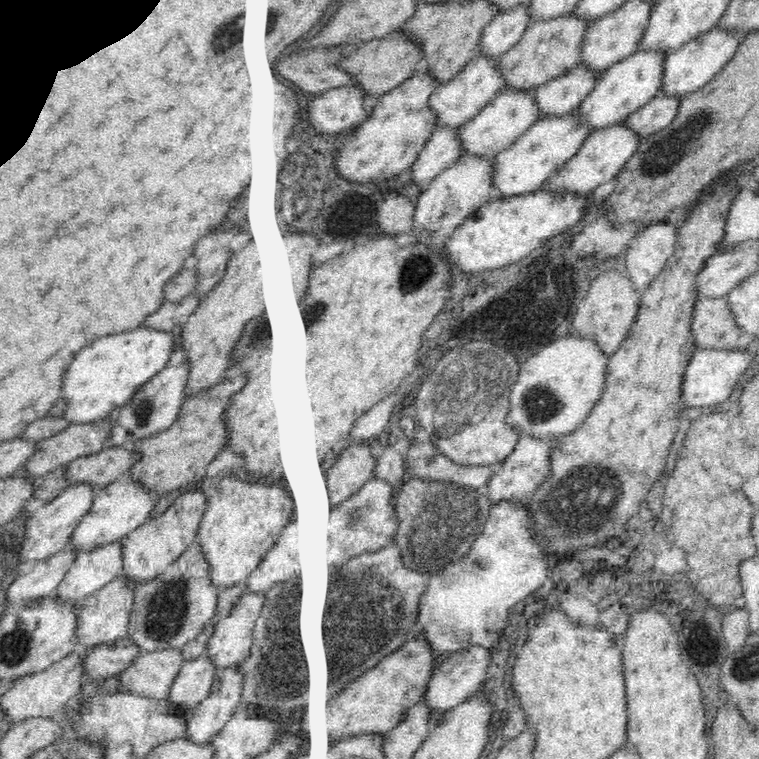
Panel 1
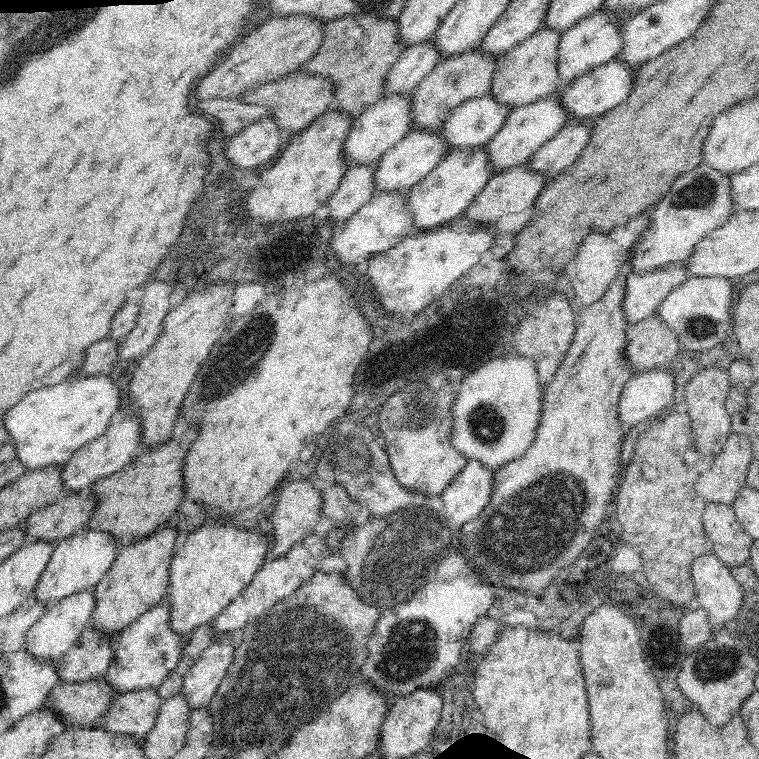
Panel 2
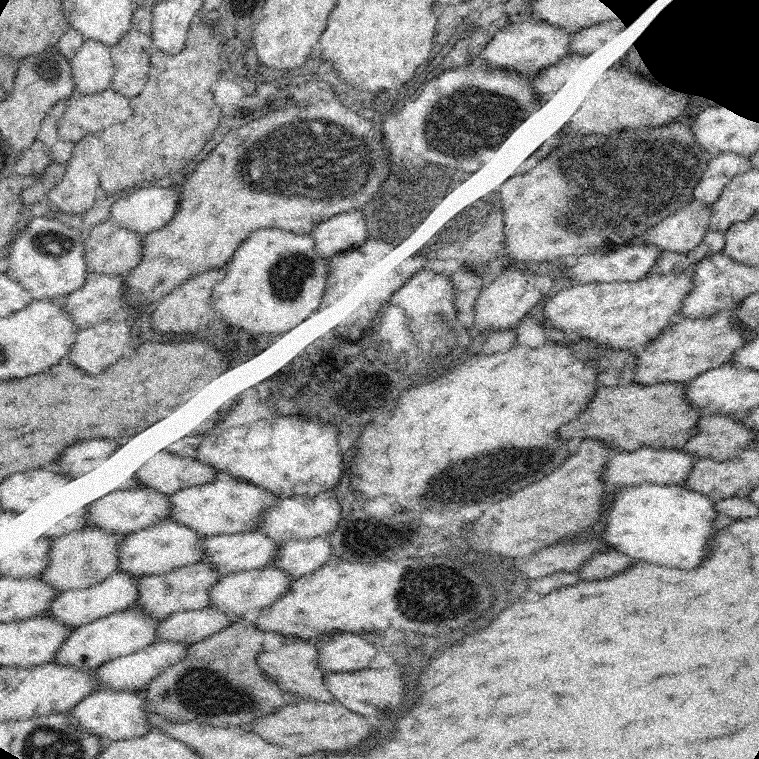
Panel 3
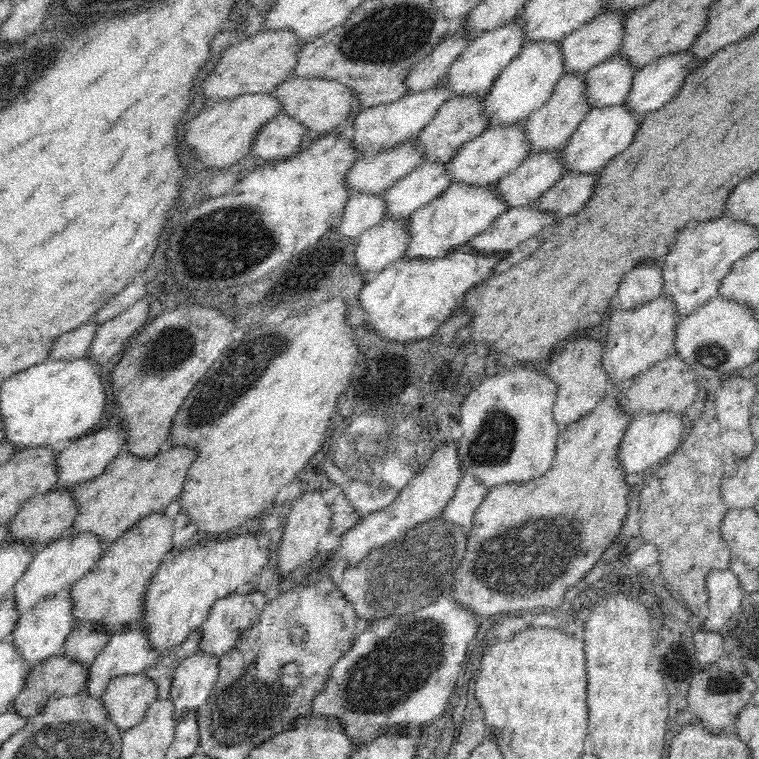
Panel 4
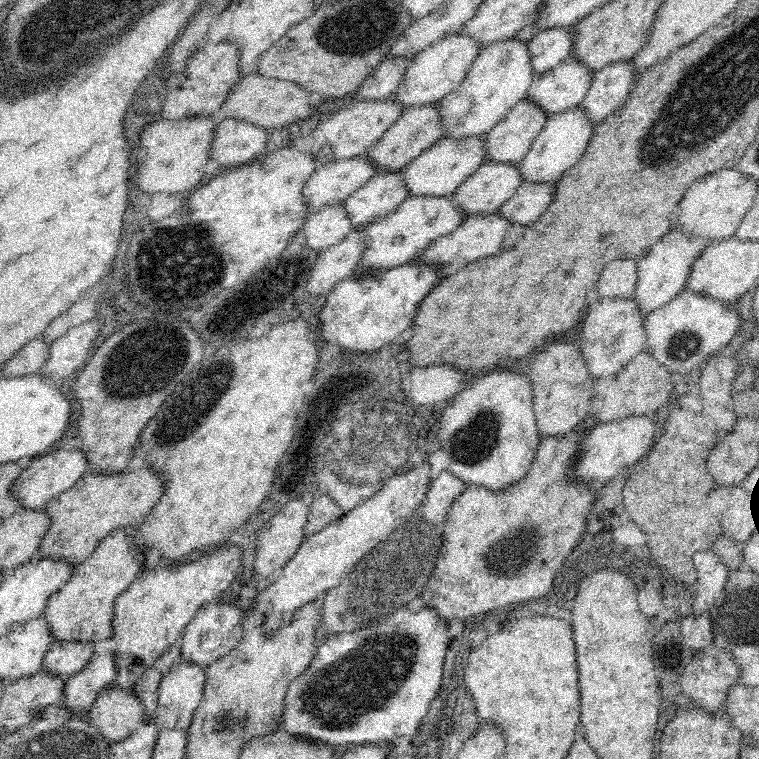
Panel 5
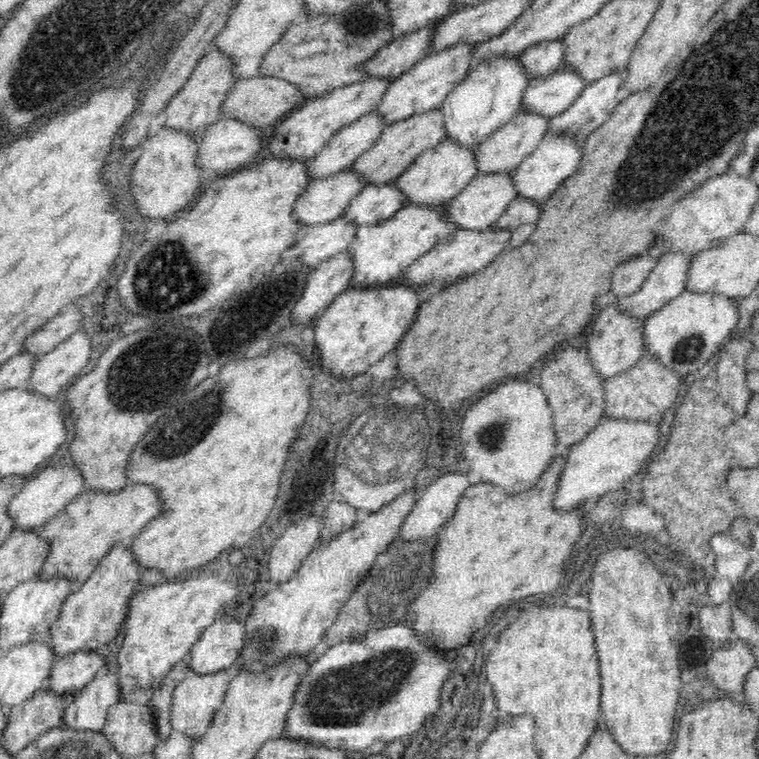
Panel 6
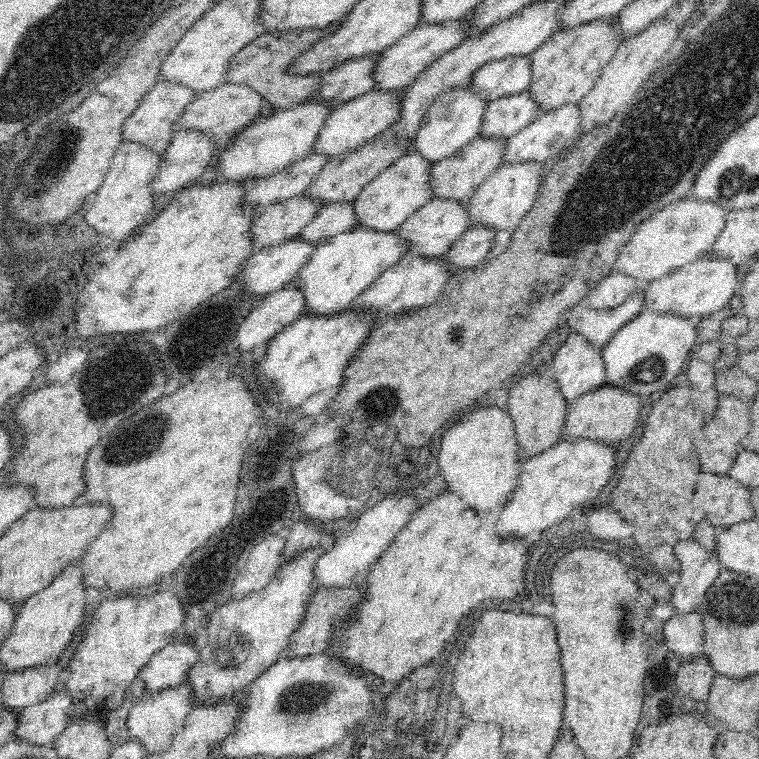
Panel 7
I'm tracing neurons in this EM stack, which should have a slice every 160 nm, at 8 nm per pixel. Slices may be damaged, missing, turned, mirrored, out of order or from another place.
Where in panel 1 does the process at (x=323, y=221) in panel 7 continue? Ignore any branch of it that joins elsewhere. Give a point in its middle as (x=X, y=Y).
(x=509, y=114)

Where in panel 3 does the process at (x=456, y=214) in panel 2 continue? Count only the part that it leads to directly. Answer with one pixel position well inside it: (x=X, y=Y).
(x=230, y=505)

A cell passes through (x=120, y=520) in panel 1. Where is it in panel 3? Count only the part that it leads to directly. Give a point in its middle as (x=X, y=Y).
(x=737, y=389)

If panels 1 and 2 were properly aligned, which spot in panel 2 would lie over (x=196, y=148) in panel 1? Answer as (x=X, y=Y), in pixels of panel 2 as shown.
(x=161, y=176)

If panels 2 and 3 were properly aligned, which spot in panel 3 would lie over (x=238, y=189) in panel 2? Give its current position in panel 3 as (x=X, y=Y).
(x=363, y=623)

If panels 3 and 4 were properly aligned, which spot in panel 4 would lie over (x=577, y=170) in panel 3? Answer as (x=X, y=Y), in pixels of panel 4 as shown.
(x=324, y=667)

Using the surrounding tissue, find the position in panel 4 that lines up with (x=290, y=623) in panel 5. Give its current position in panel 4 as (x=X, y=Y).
(x=293, y=626)

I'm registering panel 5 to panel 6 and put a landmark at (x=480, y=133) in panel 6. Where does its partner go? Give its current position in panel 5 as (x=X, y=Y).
(x=462, y=140)

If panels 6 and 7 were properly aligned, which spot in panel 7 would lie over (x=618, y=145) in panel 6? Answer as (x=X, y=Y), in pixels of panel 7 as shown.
(x=600, y=154)

